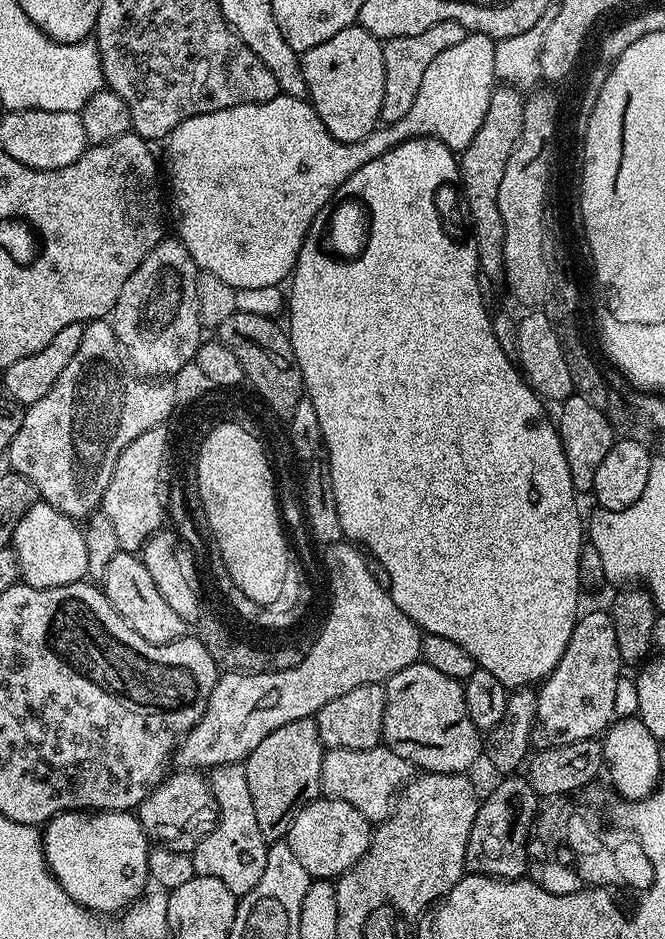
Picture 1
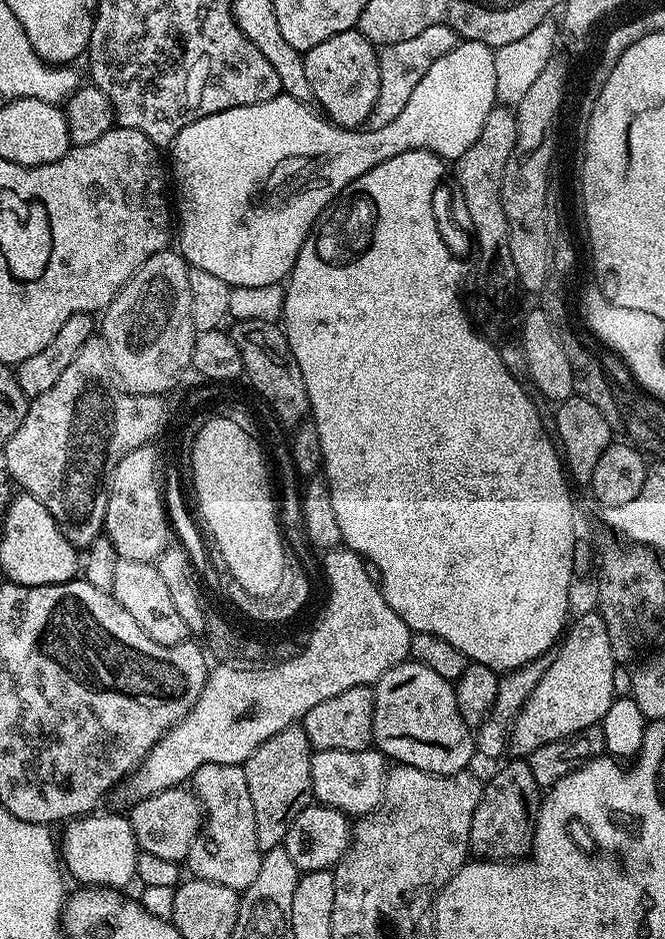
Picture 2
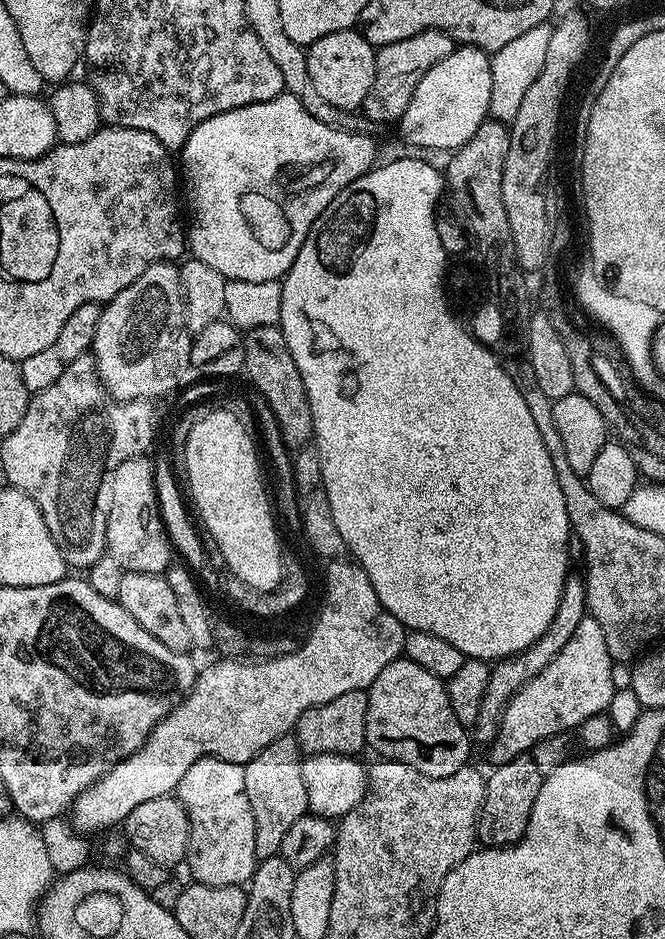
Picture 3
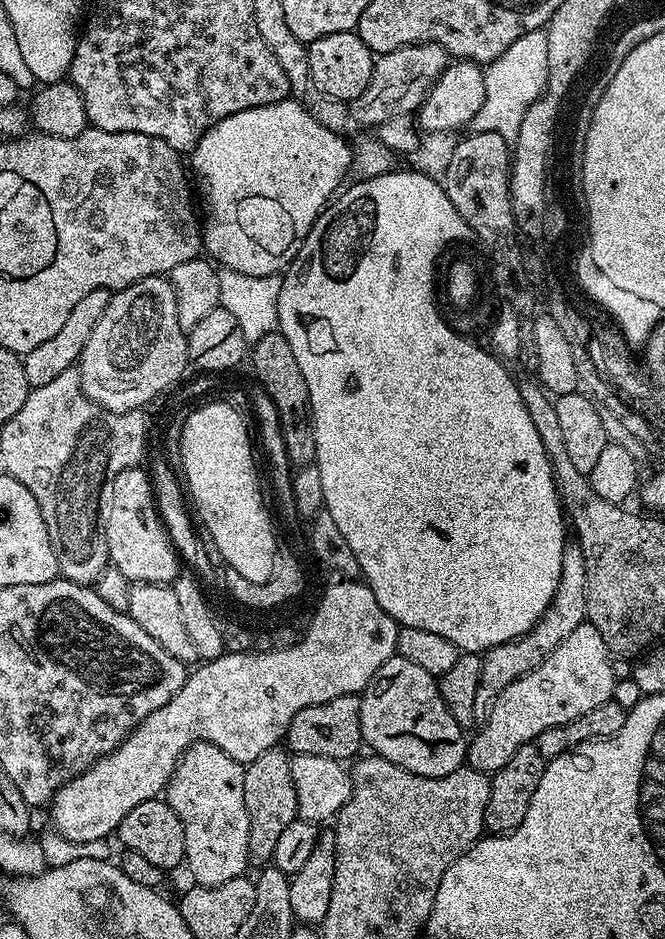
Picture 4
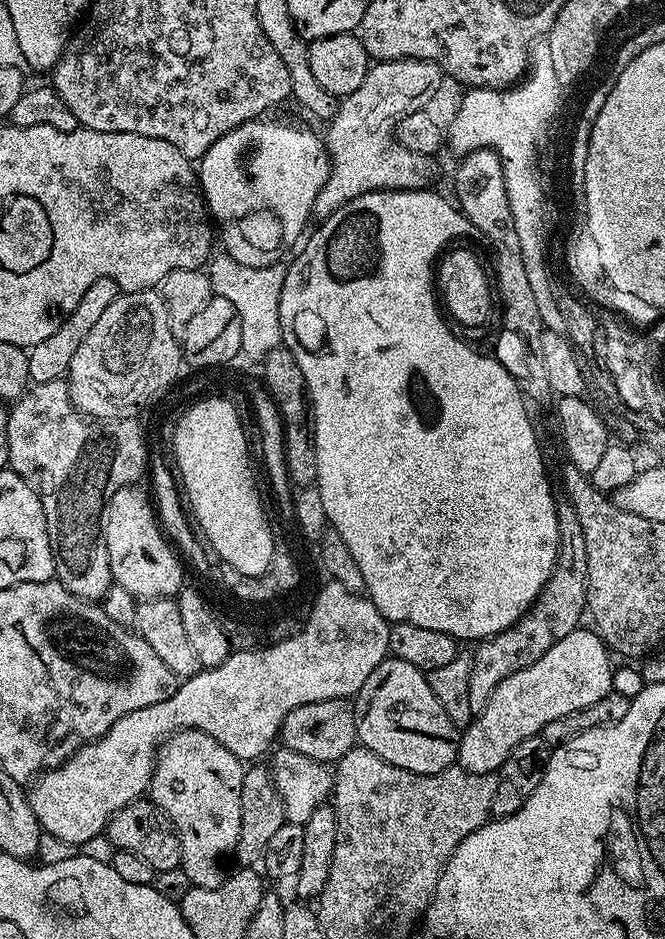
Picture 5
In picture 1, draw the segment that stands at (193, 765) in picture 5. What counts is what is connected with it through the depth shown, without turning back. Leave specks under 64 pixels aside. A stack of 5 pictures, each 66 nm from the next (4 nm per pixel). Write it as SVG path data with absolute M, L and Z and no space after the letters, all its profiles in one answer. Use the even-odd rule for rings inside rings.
M243 763L222 764L211 769L210 783L212 796L216 799L216 825L190 855L197 876L218 878L226 890L239 898L258 886L266 870L269 841L264 840L262 830L258 830L258 818L254 818L254 802L250 802L250 786L246 786Z

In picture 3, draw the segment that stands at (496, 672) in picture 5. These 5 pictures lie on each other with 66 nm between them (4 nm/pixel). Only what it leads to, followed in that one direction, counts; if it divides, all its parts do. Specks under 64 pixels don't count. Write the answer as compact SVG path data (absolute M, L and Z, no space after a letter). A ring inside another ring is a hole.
M576 574L569 575L568 581L564 584L564 597L560 599L556 617L546 630L546 634L542 634L542 638L526 650L513 656L507 656L492 668L490 682L486 684L486 695L482 698L482 711L478 714L478 722L470 730L477 745L487 746L494 742L498 734L498 726L502 726L502 714L510 698L514 698L514 694L518 694L526 686L526 682L530 682L530 678L538 678L538 674L542 674L542 670L546 670L546 666L550 666L550 662L558 658L558 650L562 650L562 646L570 642L574 630L578 630L578 622L582 622L587 612L588 590L585 581L581 577L579 580Z

